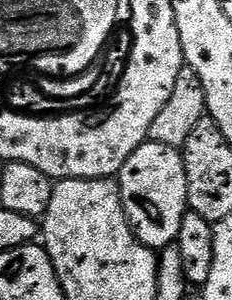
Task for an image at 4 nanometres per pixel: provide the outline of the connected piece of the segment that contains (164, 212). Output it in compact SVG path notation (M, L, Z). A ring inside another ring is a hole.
M155 141L155 175L149 177L149 179L155 179L155 207L143 203L143 201L147 203L153 201L153 193L151 193L153 187L151 185L147 187L145 183L147 177L143 177L143 171L141 171L143 165L145 165L143 155L138 151L133 151L133 155L129 155L129 159L117 175L119 197L123 201L123 210L128 223L131 224L131 230L135 232L135 238L149 249L162 251L178 242L183 216L189 211L185 163L180 150L165 147L165 143Z

